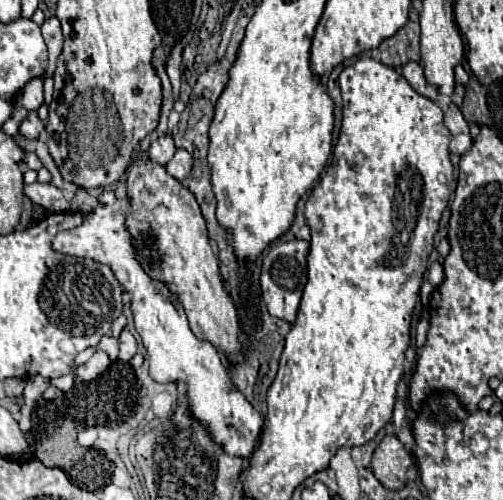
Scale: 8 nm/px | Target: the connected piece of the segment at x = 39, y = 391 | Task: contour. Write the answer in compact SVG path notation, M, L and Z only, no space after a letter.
M36 375L33 378L27 379L23 393L24 404L21 409L21 419L18 422L21 431L26 436L30 432L32 426L32 411L37 401L42 397L49 385L50 381L40 375Z

